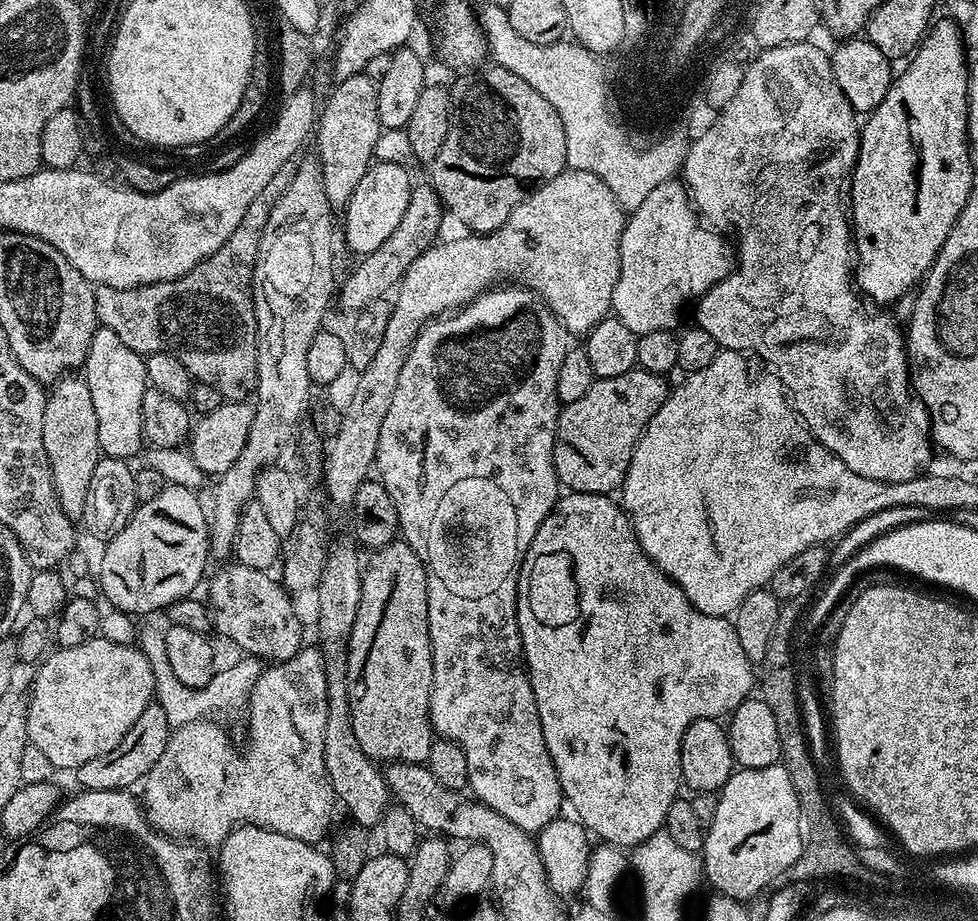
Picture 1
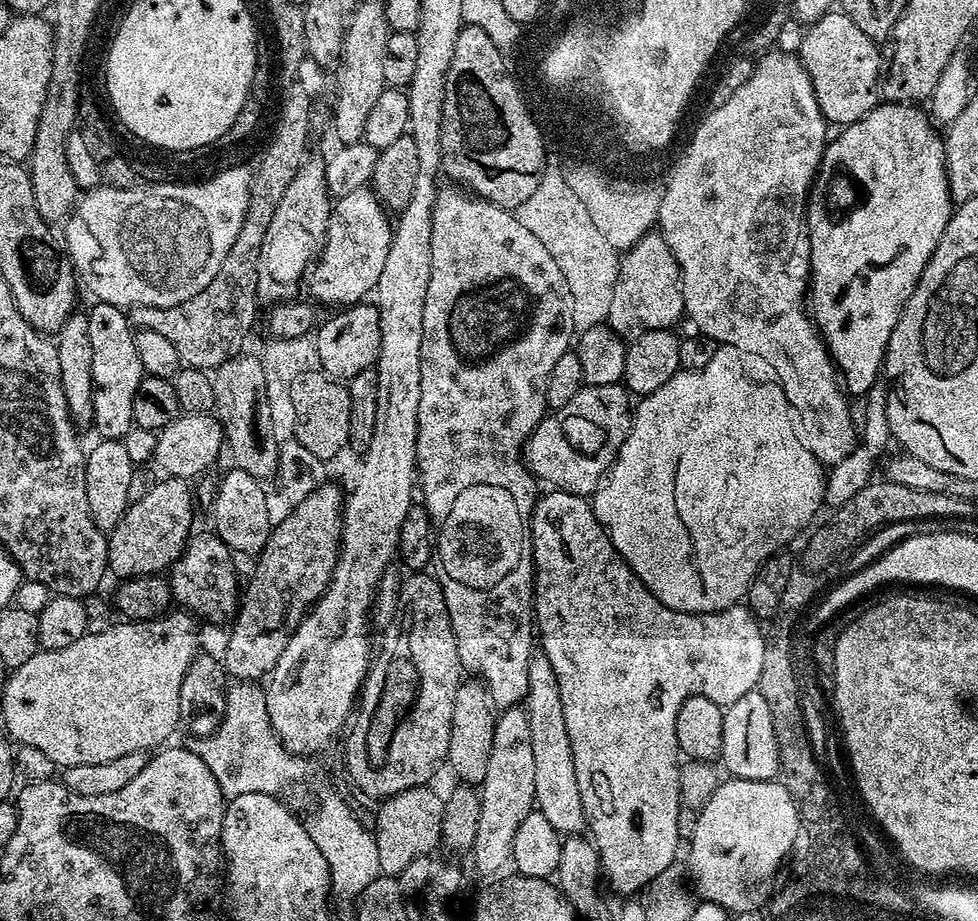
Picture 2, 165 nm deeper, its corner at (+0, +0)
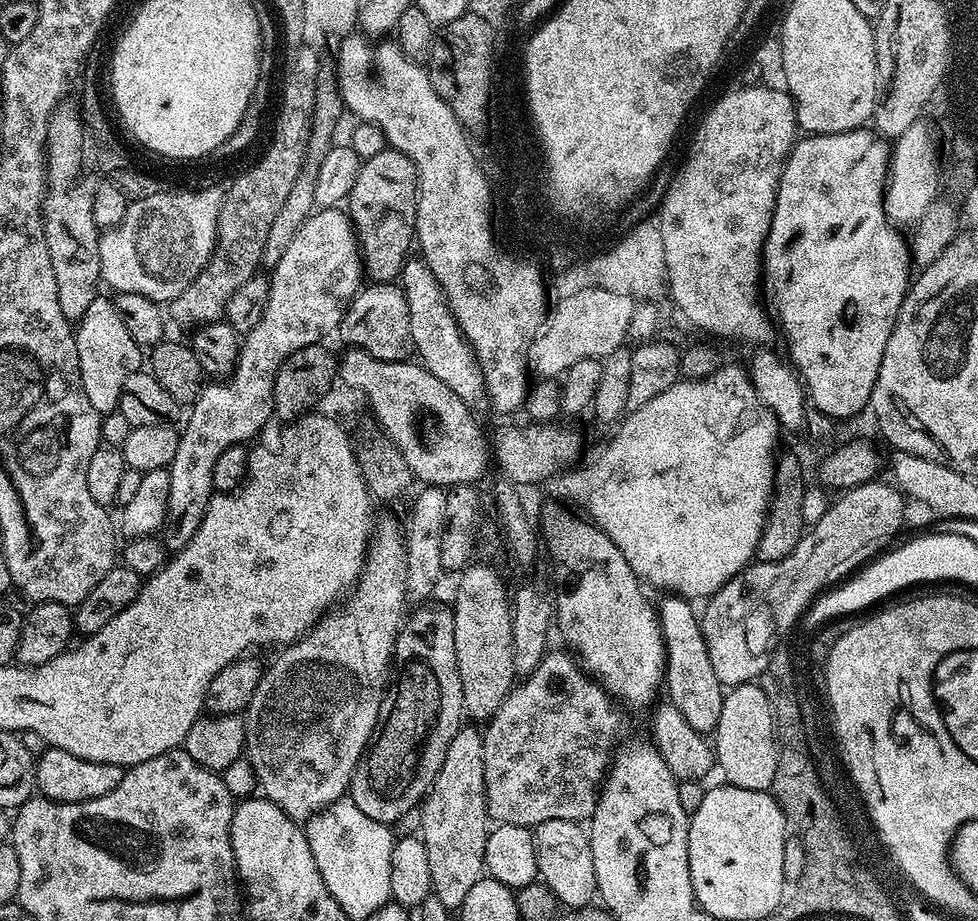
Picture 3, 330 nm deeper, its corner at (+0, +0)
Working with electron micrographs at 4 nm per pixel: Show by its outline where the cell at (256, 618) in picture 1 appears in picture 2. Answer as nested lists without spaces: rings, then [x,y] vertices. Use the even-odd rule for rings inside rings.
[[[197,531],[189,537],[184,553],[172,563],[167,581],[177,605],[195,614],[201,621],[204,619],[212,624],[227,625],[238,611],[240,592],[236,568],[231,561],[234,554],[213,531],[207,531]]]

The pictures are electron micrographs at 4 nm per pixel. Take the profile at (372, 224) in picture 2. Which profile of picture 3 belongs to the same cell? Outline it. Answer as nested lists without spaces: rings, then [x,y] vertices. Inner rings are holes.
[[[339,207],[334,208],[320,208],[313,211],[312,215],[308,217],[306,222],[302,222],[302,226],[298,230],[298,234],[294,234],[294,239],[290,242],[290,246],[282,253],[282,258],[278,258],[278,262],[271,269],[270,283],[268,286],[268,297],[266,298],[266,306],[262,310],[262,318],[258,318],[258,322],[250,331],[243,337],[240,353],[236,359],[236,368],[231,376],[227,378],[217,379],[215,382],[205,383],[204,387],[200,390],[200,396],[190,406],[192,412],[183,421],[184,432],[179,433],[180,441],[178,442],[178,450],[174,450],[174,458],[172,463],[168,465],[167,470],[170,474],[170,496],[168,498],[168,512],[164,515],[164,527],[162,529],[162,543],[169,553],[175,554],[181,552],[184,547],[190,542],[190,538],[194,538],[194,534],[198,530],[198,526],[202,526],[202,518],[206,514],[206,506],[208,501],[214,495],[212,486],[212,475],[214,474],[214,462],[218,462],[218,454],[222,454],[228,448],[233,448],[235,444],[247,445],[248,440],[252,440],[264,427],[268,424],[268,419],[273,419],[274,411],[274,382],[275,376],[278,374],[279,367],[282,366],[288,357],[296,350],[301,350],[302,347],[310,346],[311,344],[319,344],[325,338],[339,329],[340,323],[344,318],[344,313],[348,309],[348,305],[355,299],[358,292],[362,288],[362,281],[365,279],[364,263],[360,260],[360,241],[356,238],[356,231],[352,229],[352,222],[348,219],[347,211],[341,210]]]

